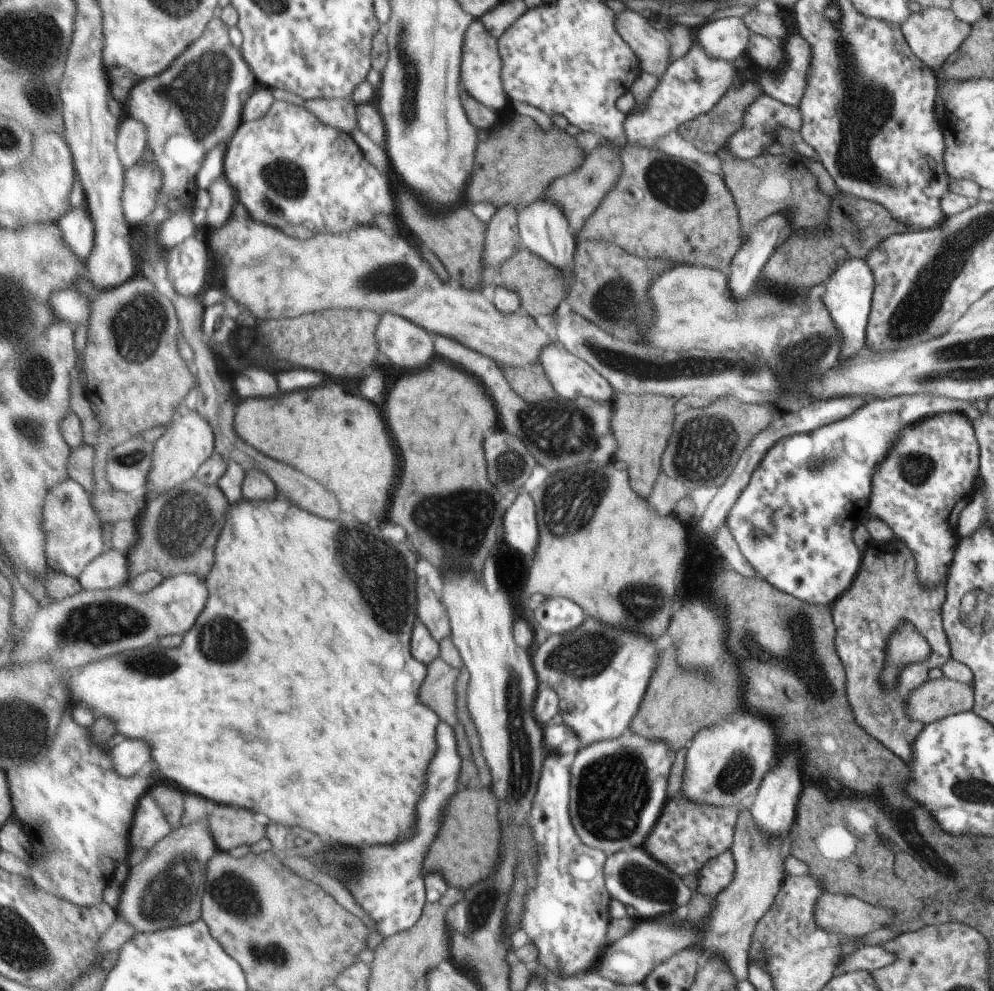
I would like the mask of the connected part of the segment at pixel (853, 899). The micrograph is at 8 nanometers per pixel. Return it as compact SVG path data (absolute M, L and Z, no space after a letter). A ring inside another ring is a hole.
M822 895L816 908L817 924L833 933L862 937L890 924L892 910L868 904L854 895Z

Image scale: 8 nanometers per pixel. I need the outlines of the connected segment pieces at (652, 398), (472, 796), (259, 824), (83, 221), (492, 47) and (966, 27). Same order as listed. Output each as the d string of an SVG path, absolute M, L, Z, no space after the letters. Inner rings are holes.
M618 392L618 400L611 417L612 432L618 442L613 462L626 464L632 477L633 488L646 496L651 491L661 470L661 456L674 428L674 406L678 402L673 396L661 394L638 394Z
M476 785L474 790L460 790L450 800L443 819L436 840L424 858L422 875L425 877L431 871L438 871L448 887L469 890L490 876L499 862L502 837L498 821L498 800L490 787Z
M217 804L209 818L218 849L230 851L244 844L251 845L268 836L267 820L250 809Z
M73 207L64 218L61 218L60 224L65 232L65 239L69 240L70 246L78 256L89 260L97 241L97 226L90 210Z
M475 20L469 24L466 31L465 49L468 56L462 59L462 86L466 92L475 98L480 104L488 108L502 110L506 104L506 94L504 94L504 58L501 56L496 38L490 34L481 20Z
M926 7L920 12L912 12L909 19L901 24L901 31L913 53L935 72L956 54L960 45L972 34L971 24L959 18L951 8L938 7Z

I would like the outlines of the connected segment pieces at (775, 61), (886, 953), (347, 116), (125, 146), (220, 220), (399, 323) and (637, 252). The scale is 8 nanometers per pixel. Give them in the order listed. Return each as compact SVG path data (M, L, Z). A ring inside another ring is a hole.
M752 36L746 56L751 62L756 62L756 66L760 66L763 72L766 70L772 73L774 68L778 68L786 60L782 46L784 46L782 40L768 40L762 36Z
M882 945L860 947L845 958L840 972L865 970L873 973L878 969L891 965L897 956Z
M310 99L304 103L314 111L323 121L334 128L352 133L358 126L356 116L357 104L350 99Z
M126 115L122 121L121 139L119 140L119 150L126 158L126 166L132 168L142 159L142 153L149 145L149 128L144 121L138 117Z
M226 172L216 179L209 189L212 196L212 203L208 209L207 225L212 228L221 227L232 215L239 200L239 190L233 185Z
M394 313L381 316L377 331L377 354L384 352L390 359L389 364L404 370L416 370L430 362L432 334L411 320Z
M624 147L620 153L624 164L620 182L610 190L609 194L606 195L604 199L602 199L601 206L594 211L594 214L589 218L585 227L579 233L575 234L576 239L608 241L618 245L627 253L636 257L642 257L643 259L668 259L676 264L696 265L727 272L728 268L732 266L733 259L736 258L737 252L745 242L745 232L743 231L742 223L738 220L738 208L736 208L734 200L732 200L732 194L730 194L728 188L724 186L724 182L722 182L716 174L706 172L704 167L700 168L696 161L668 155L658 148L647 149L646 147Z

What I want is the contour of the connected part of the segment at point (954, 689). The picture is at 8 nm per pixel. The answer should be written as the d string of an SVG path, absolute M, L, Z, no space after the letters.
M946 677L928 679L917 691L912 691L907 700L910 718L923 725L972 711L974 705L973 685L965 685Z

